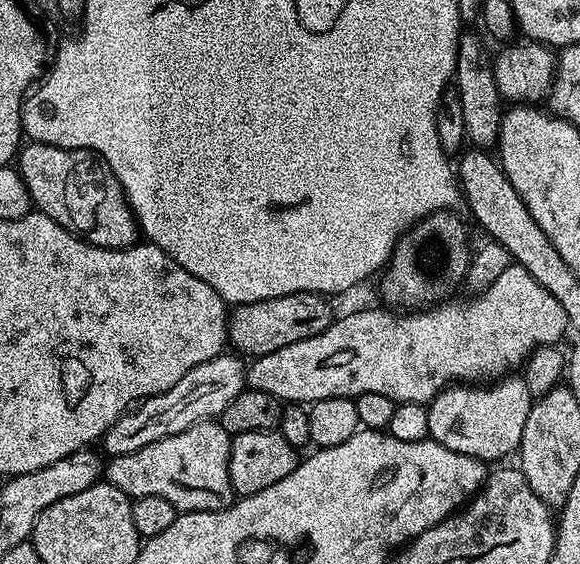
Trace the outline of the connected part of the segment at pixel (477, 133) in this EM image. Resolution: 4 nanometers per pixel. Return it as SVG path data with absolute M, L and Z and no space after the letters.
M465 31L458 42L454 91L462 102L462 114L466 117L464 135L467 143L485 150L491 149L500 139L502 97L494 78L493 63L493 57L488 57L487 46L474 33Z

